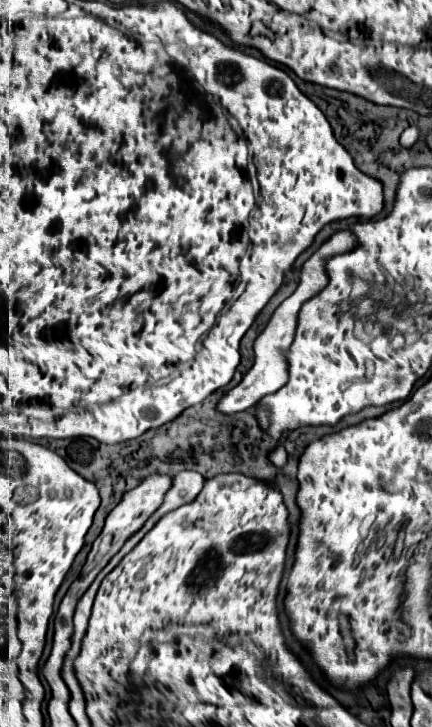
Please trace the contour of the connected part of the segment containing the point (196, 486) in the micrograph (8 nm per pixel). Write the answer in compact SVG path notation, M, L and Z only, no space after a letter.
M188 470L186 472L178 472L172 478L172 486L166 492L166 498L164 498L160 508L164 512L170 512L176 506L192 502L200 494L202 486L204 486L204 478L198 472L188 472Z

